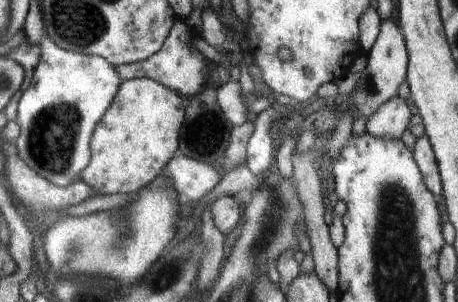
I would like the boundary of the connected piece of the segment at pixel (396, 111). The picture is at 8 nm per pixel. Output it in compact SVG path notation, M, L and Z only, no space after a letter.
M396 94L394 98L380 106L372 116L368 116L366 123L368 134L374 134L376 138L401 140L413 116L408 105Z

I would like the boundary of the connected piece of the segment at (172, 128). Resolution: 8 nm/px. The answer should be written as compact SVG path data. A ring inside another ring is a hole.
M151 78L123 80L118 96L96 125L94 139L91 141L91 162L79 180L94 188L96 195L130 194L146 188L160 176L168 161L172 160L174 152L178 150L178 130L182 122L182 98L175 90L170 90Z

